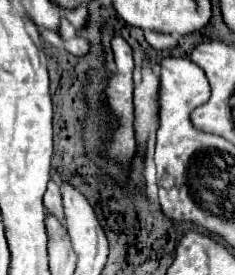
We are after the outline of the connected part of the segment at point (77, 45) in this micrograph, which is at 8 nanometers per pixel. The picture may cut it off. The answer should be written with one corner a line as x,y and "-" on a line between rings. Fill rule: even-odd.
76,36
76,38
70,38
70,40
64,40
64,48
66,48
66,52
70,52
74,56
82,56
90,50
90,42
86,38

